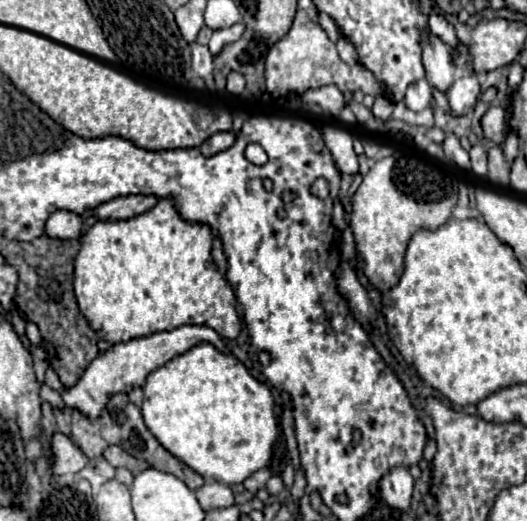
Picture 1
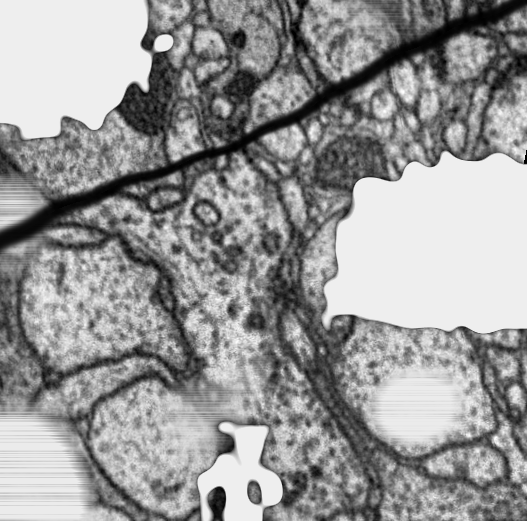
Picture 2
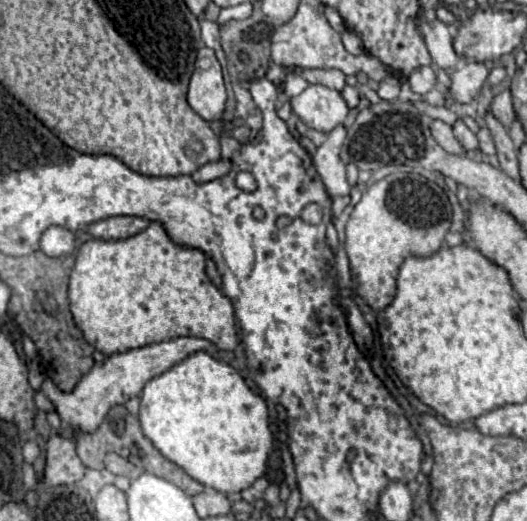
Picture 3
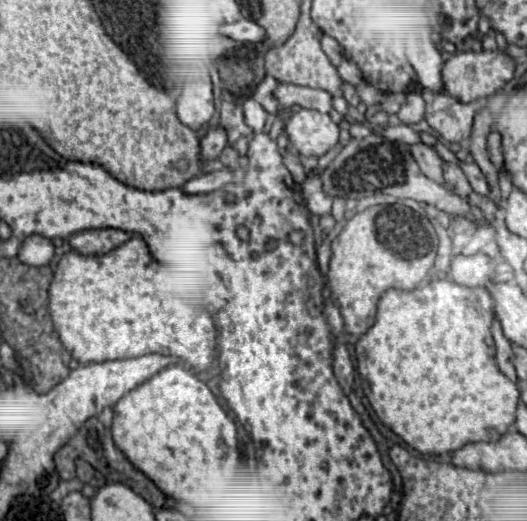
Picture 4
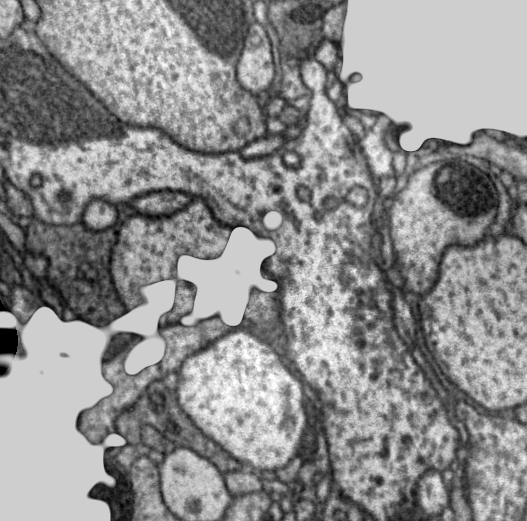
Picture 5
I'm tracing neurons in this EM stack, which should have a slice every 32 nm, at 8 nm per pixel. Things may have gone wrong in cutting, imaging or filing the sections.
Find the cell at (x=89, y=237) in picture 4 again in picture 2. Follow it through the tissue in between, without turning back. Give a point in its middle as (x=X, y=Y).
(x=74, y=235)

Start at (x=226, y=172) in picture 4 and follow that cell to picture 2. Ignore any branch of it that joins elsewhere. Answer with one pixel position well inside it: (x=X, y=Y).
(x=159, y=201)

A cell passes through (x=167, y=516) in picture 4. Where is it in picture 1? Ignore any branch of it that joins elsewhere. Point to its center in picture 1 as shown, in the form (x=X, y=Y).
(x=212, y=496)

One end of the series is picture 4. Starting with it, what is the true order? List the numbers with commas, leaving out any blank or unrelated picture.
4, 5, 3, 1, 2

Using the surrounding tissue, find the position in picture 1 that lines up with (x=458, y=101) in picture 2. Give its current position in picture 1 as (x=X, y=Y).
(x=493, y=85)

